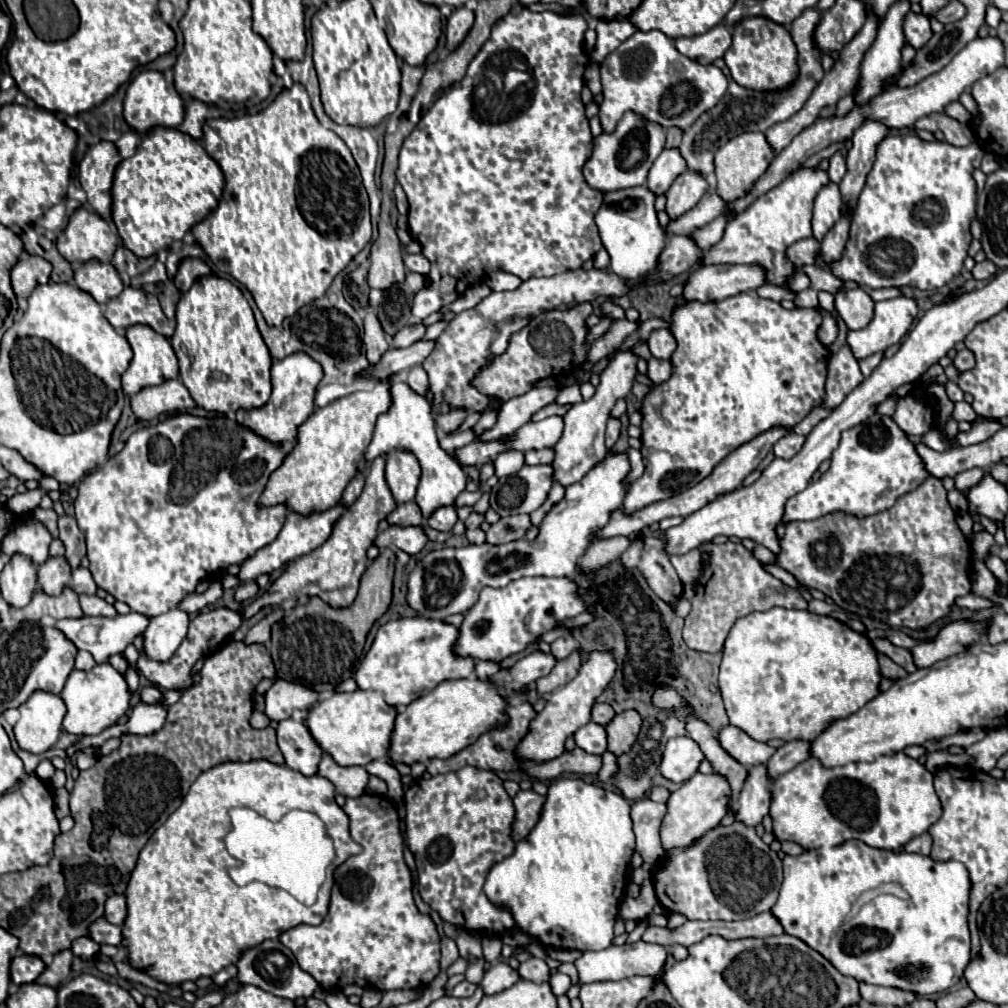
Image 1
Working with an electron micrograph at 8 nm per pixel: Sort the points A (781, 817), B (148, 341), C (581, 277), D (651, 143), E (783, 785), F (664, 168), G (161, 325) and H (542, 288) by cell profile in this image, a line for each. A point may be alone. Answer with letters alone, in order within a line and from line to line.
A E
B
C H
D
F
G

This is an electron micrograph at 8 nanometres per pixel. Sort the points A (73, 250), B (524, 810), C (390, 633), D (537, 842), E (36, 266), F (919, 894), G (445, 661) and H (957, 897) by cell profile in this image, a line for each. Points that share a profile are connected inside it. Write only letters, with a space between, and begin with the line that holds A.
A
B
C G
D
E
F H

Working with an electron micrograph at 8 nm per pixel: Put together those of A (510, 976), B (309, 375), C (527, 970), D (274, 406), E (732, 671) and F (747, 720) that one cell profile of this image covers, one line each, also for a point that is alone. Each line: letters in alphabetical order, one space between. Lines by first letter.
A
B D
C
E F

